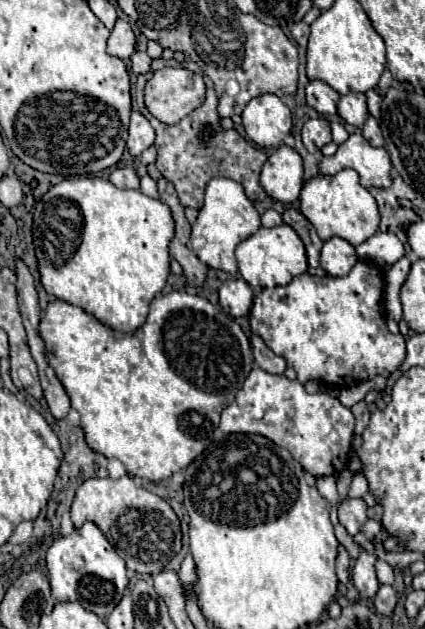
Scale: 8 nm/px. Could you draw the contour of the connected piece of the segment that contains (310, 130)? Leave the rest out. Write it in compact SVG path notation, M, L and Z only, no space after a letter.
M318 117L318 119L308 119L302 127L302 141L304 145L316 145L318 149L322 149L326 143L332 141L332 135L330 135L330 125L324 117Z

